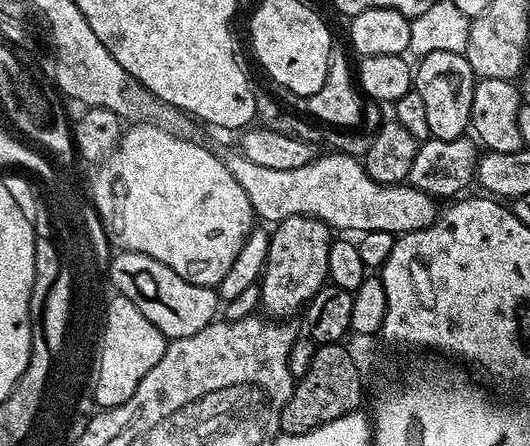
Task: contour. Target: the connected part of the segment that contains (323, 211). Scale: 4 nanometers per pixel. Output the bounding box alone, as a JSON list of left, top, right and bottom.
[224,153,439,237]

